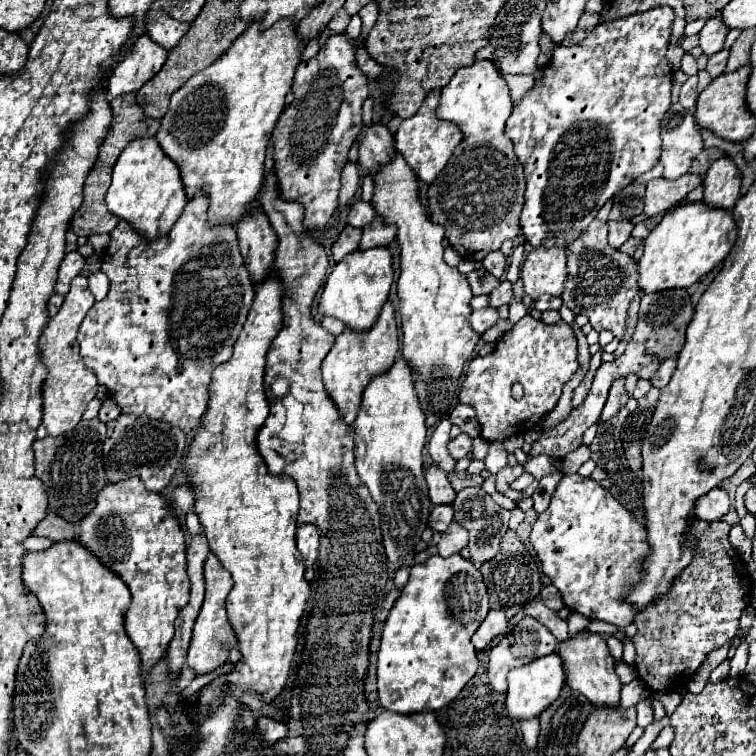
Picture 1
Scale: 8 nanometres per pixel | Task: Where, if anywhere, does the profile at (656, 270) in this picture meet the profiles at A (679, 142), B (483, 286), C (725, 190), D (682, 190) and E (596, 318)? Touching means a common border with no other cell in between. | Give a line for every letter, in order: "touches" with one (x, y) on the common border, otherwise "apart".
A: apart
B: apart
C: touches (714, 206)
D: touches (673, 207)
E: touches (638, 275)

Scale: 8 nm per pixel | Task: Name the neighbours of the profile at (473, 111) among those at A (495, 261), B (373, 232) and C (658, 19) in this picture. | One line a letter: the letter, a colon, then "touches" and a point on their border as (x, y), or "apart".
A: touches (489, 252)
B: apart
C: touches (521, 166)

